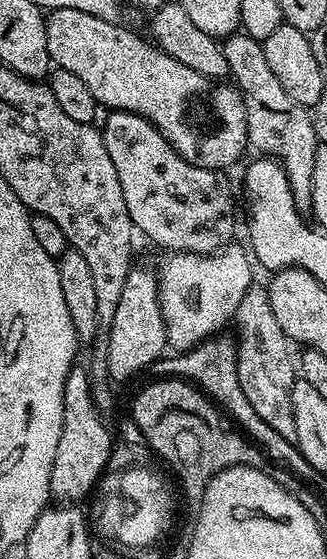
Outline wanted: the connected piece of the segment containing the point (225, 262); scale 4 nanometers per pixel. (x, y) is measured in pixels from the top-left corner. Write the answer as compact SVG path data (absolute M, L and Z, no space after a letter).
M228 245L222 251L213 255L194 255L188 251L171 253L166 256L160 267L157 267L159 277L159 302L163 305L163 320L167 323L167 342L176 352L190 351L204 339L218 335L223 327L234 320L237 313L237 305L241 305L241 297L245 297L245 291L253 285L251 279L252 256L248 248Z

